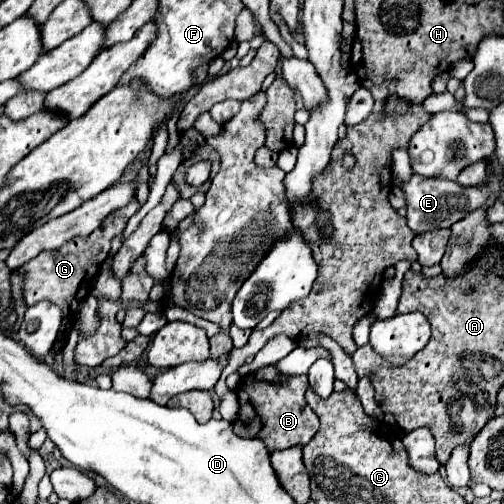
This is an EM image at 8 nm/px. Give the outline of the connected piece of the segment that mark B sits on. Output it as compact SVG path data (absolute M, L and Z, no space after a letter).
M275 365L261 367L241 377L235 387L239 399L239 419L233 423L233 431L239 437L261 439L269 453L295 445L305 447L319 429L319 417L305 401L307 387L307 375L283 375Z

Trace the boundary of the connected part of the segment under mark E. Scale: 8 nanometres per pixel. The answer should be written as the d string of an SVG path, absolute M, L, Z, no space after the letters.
M495 171L493 173L493 181L489 181L487 187L477 185L475 189L465 189L465 187L457 185L455 181L441 181L439 178L429 179L420 175L414 175L410 181L403 185L393 176L392 186L397 186L403 191L405 201L407 201L409 227L413 229L415 235L419 235L419 233L427 233L427 231L433 231L433 229L451 227L461 217L465 217L467 213L477 209L477 205L481 205L481 201L485 197L489 197L489 193L497 193L499 191L499 187L501 187L501 173Z

